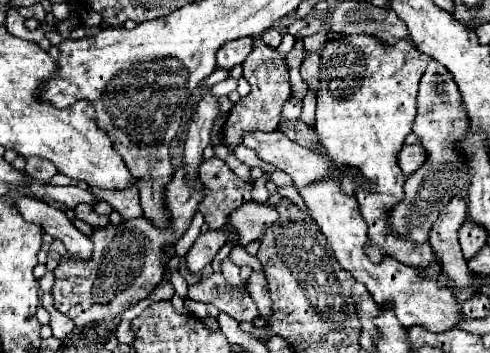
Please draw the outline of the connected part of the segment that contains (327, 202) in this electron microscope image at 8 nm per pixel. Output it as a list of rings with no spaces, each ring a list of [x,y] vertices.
[[[322,180],[312,186],[300,188],[300,196],[304,198],[308,210],[312,212],[312,218],[316,220],[320,232],[326,236],[328,244],[332,246],[336,260],[344,270],[348,270],[356,282],[364,284],[376,304],[386,310],[394,310],[396,318],[400,320],[402,326],[424,326],[430,332],[444,332],[450,330],[458,324],[462,318],[462,310],[456,304],[452,290],[442,288],[434,282],[434,278],[428,278],[424,270],[416,270],[414,266],[402,264],[394,260],[392,256],[384,256],[378,264],[370,262],[364,246],[368,242],[368,232],[366,232],[366,222],[360,214],[358,202],[354,196],[346,196],[338,182],[334,180]]]

